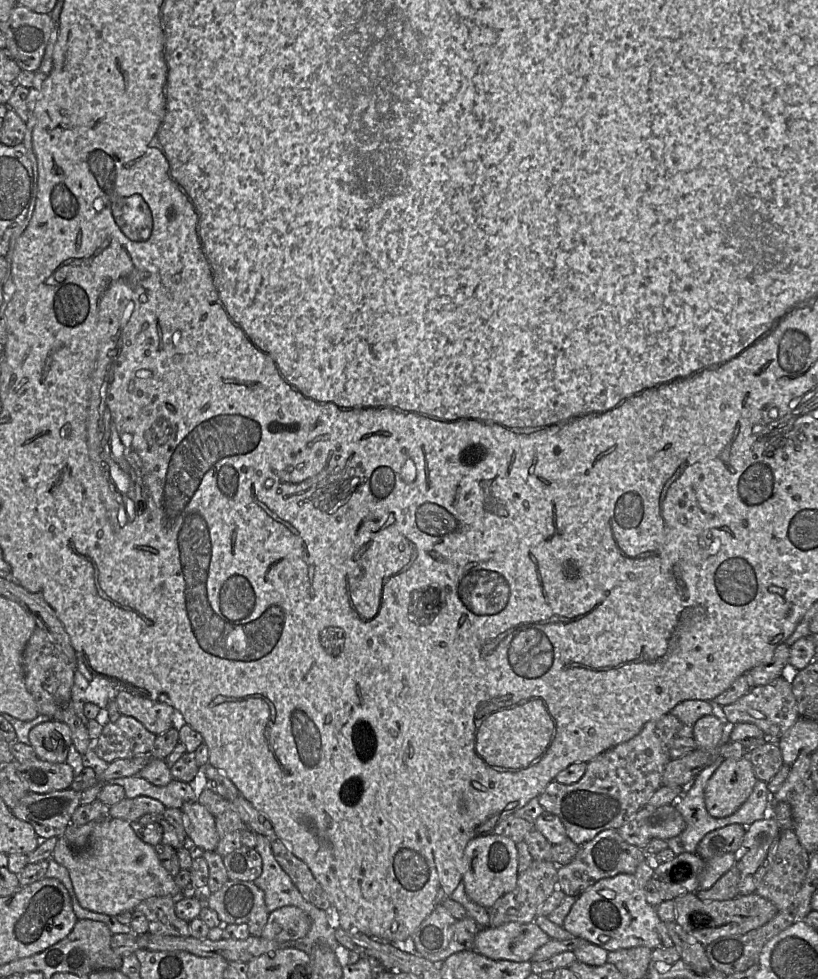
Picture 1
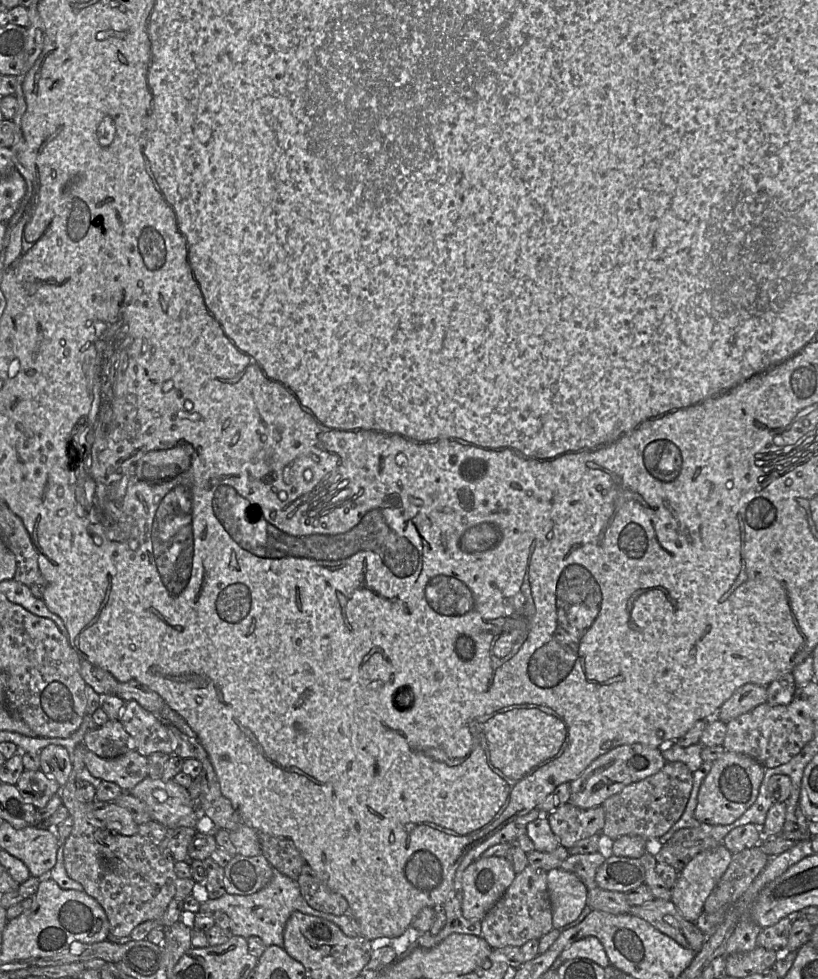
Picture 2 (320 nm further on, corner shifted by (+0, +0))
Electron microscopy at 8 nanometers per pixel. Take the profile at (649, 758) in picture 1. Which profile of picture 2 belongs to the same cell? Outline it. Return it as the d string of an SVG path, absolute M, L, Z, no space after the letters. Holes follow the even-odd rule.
M569 802L548 813L547 817L559 844L566 849L582 839L600 834L605 824L602 806L580 809Z

